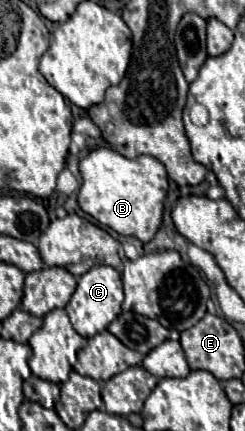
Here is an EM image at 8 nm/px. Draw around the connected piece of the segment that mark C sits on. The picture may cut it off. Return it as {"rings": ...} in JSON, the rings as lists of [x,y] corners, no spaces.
{"rings":[[[95,265],[87,273],[83,273],[77,281],[77,289],[71,295],[65,311],[73,323],[73,329],[83,337],[93,337],[107,329],[107,325],[121,313],[123,303],[123,287],[121,273],[109,265]]]}

